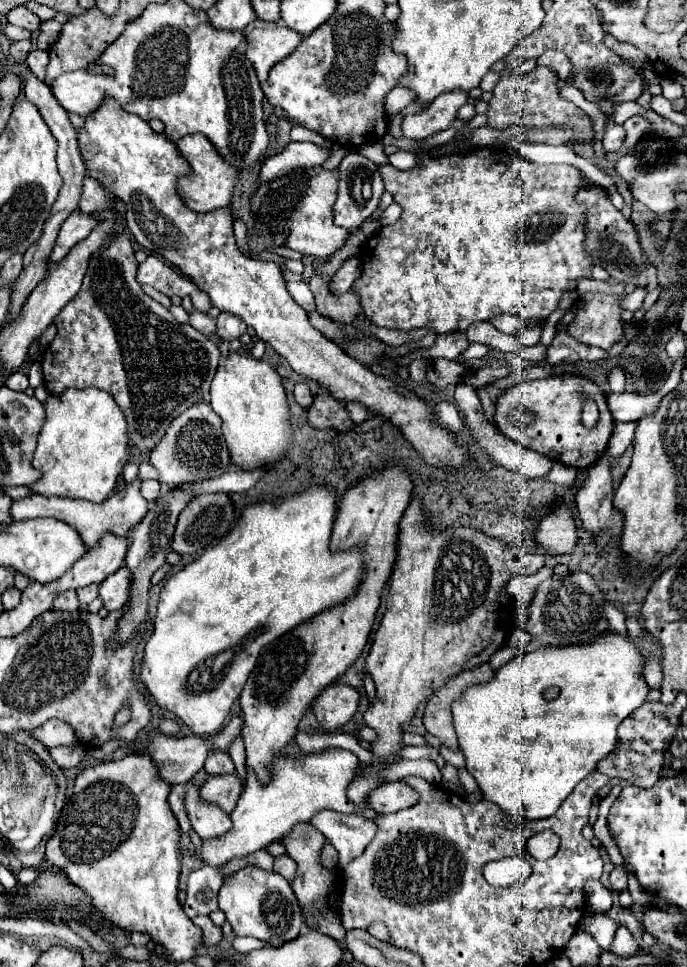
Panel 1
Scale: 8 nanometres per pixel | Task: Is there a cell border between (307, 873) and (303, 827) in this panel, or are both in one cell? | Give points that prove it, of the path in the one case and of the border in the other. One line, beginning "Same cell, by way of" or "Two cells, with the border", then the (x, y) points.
Same cell, by way of (299, 851)

